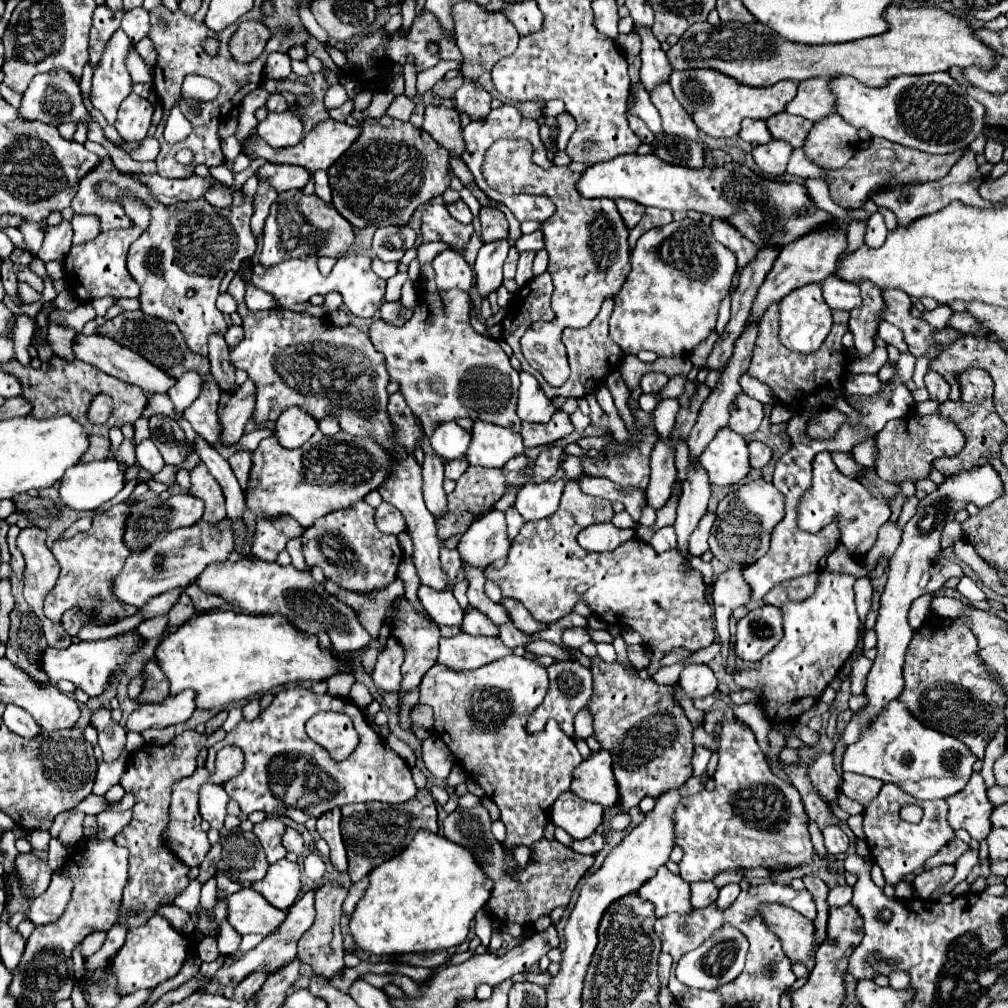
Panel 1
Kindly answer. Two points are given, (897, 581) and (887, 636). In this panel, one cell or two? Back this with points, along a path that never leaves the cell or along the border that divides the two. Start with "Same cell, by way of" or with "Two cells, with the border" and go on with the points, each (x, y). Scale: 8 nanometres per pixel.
Same cell, by way of (893, 609)

